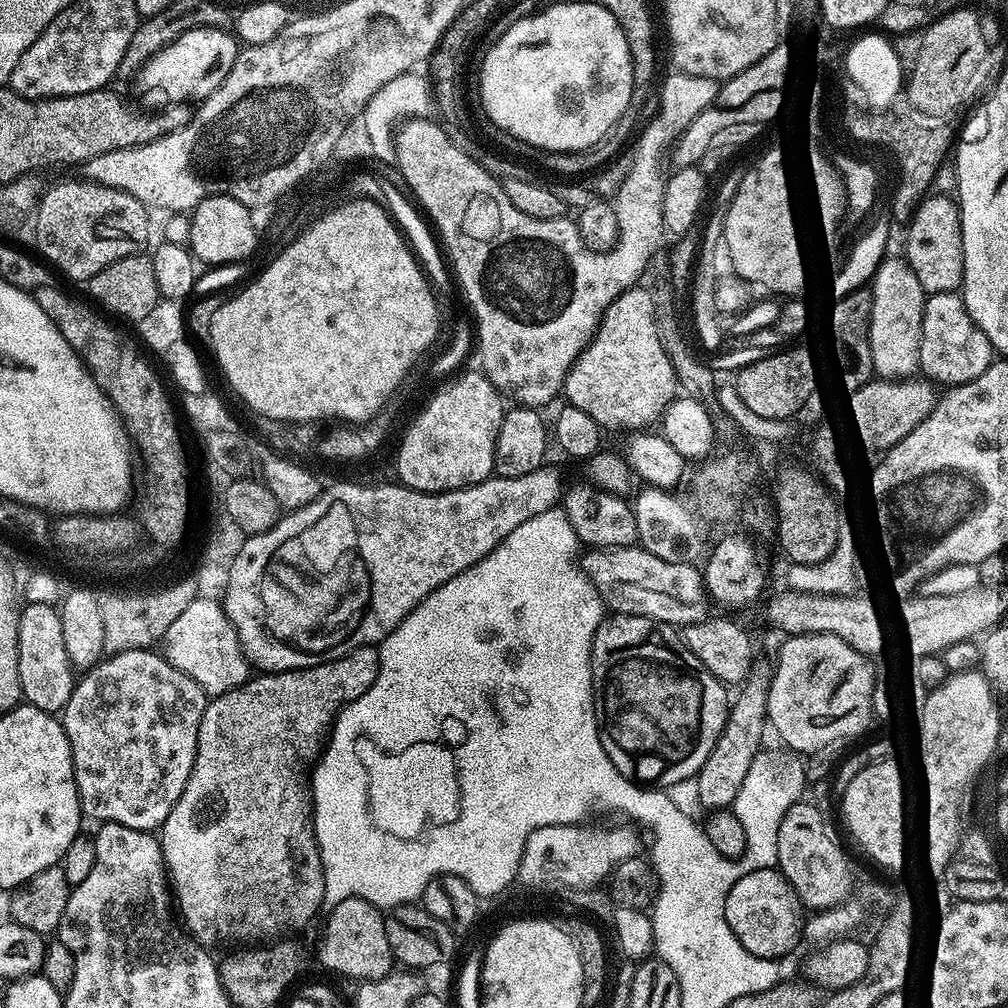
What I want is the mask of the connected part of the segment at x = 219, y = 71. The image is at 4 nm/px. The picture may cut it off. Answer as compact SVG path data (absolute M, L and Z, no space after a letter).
M197 27L186 30L176 41L149 59L142 69L142 80L152 80L152 88L160 84L156 92L168 95L169 101L199 102L222 86L240 49L237 37L223 28Z

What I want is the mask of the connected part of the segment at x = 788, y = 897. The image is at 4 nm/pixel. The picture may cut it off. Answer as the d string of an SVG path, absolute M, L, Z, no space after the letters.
M775 867L741 875L728 891L730 920L734 932L751 955L762 960L779 961L802 940L805 917L800 917L802 903L786 877Z

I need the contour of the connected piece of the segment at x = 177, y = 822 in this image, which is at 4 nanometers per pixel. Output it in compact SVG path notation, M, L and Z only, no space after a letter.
M360 650L355 653L354 658L343 656L318 666L294 668L291 672L256 674L260 676L253 675L246 683L239 684L234 690L209 699L208 706L202 714L202 722L198 726L198 750L194 758L194 766L190 770L190 778L178 802L174 802L166 822L158 829L160 849L164 855L164 871L168 878L171 895L174 897L175 907L178 909L179 919L188 935L197 944L209 950L216 950L219 944L260 946L265 942L276 942L272 940L280 940L283 936L292 936L295 932L302 931L319 914L320 908L325 907L324 863L320 857L320 845L316 842L316 830L312 822L310 792L305 781L303 784L296 774L296 767L299 766L303 756L321 751L322 741L336 717L340 715L340 709L362 698L362 694L366 694L366 690L374 686L378 664L374 656L372 661L370 653L371 651L368 650Z

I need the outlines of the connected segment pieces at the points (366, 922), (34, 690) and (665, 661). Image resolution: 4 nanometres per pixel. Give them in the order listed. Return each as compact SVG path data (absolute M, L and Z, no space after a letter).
M351 896L333 905L326 922L324 938L318 954L328 970L356 978L358 982L380 980L393 969L394 957L386 935L383 911L373 903Z
M25 603L19 613L18 678L23 699L43 712L63 713L74 687L74 669L66 654L59 611L50 604Z
M612 614L609 615L603 622L600 623L600 629L596 631L596 638L592 642L592 651L594 653L594 664L597 669L600 668L602 671L604 671L604 676L608 681L604 684L604 704L602 700L602 716L604 719L604 716L606 719L608 719L608 728L606 724L606 732L608 735L608 732L610 735L612 735L612 740L614 743L617 744L618 747L621 748L622 751L625 752L626 755L632 756L632 768L636 773L634 773L635 779L639 781L641 785L644 786L655 786L657 789L660 790L667 790L669 787L671 787L672 784L682 782L684 779L690 779L692 777L695 777L696 773L700 771L701 766L703 766L706 761L708 761L708 755L714 750L714 746L716 743L720 740L720 735L722 734L722 730L724 729L724 722L728 719L728 713L730 711L730 700L729 697L724 697L724 691L726 691L725 685L721 683L719 680L717 680L715 677L711 675L707 671L707 669L704 668L703 662L699 660L698 657L695 656L694 653L689 651L689 645L685 643L684 640L680 641L678 637L676 637L677 629L672 626L665 627L663 629L664 631L664 640L662 637L659 636L658 633L655 632L654 629L652 629L652 626L654 626L654 620L650 616L622 616L619 614Z

